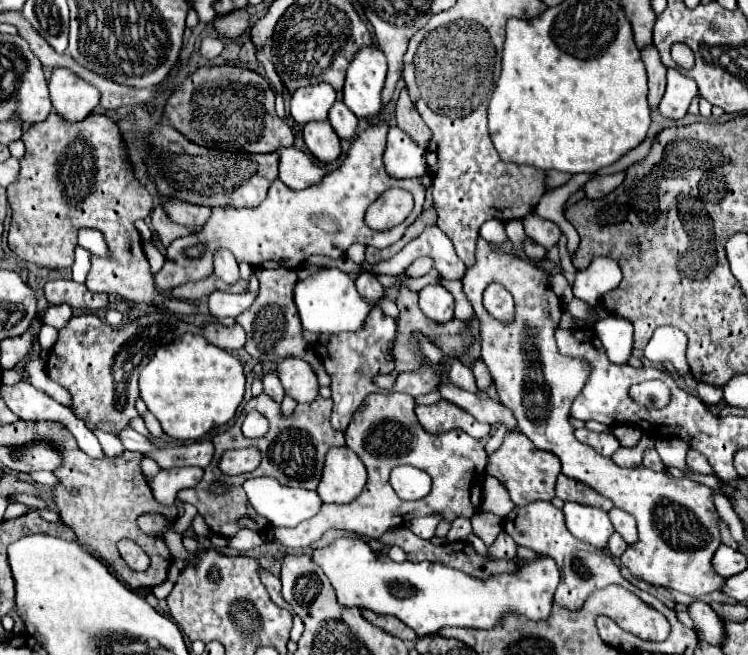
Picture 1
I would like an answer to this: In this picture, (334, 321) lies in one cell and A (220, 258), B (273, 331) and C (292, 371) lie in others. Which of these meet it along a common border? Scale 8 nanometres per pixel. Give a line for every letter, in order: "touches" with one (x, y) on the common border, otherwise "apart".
A: apart
B: touches (296, 305)
C: apart

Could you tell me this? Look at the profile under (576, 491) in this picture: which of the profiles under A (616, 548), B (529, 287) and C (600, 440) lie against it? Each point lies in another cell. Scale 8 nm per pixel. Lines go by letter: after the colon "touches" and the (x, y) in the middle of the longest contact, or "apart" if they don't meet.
A: apart
B: touches (589, 486)
C: apart

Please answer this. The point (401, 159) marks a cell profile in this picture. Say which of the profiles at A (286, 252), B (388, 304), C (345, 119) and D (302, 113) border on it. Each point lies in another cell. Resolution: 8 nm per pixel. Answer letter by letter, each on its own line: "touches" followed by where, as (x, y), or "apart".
A: touches (384, 163)
B: apart
C: apart
D: apart

